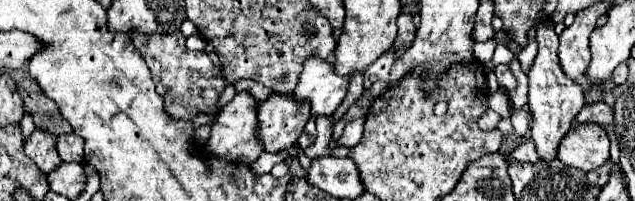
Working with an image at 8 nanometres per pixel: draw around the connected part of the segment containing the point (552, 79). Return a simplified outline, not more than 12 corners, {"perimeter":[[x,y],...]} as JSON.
{"perimeter":[[553,24],[537,28],[527,72],[531,136],[545,162],[583,108],[557,58]]}

